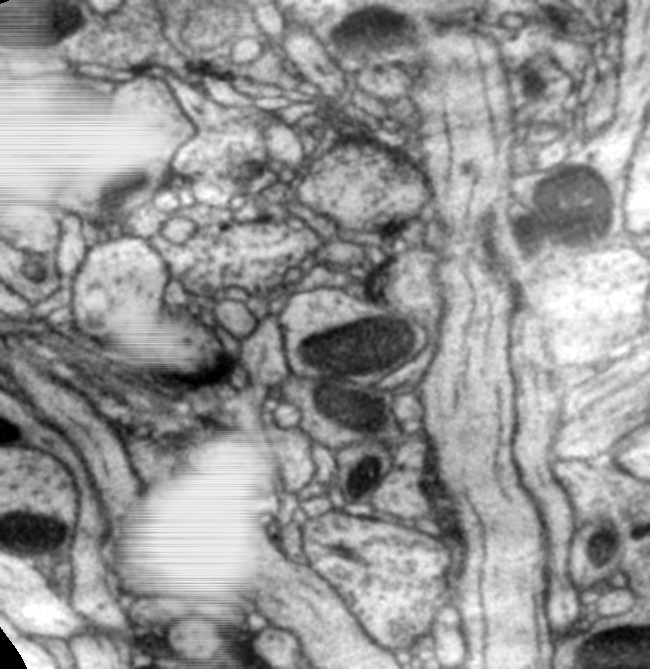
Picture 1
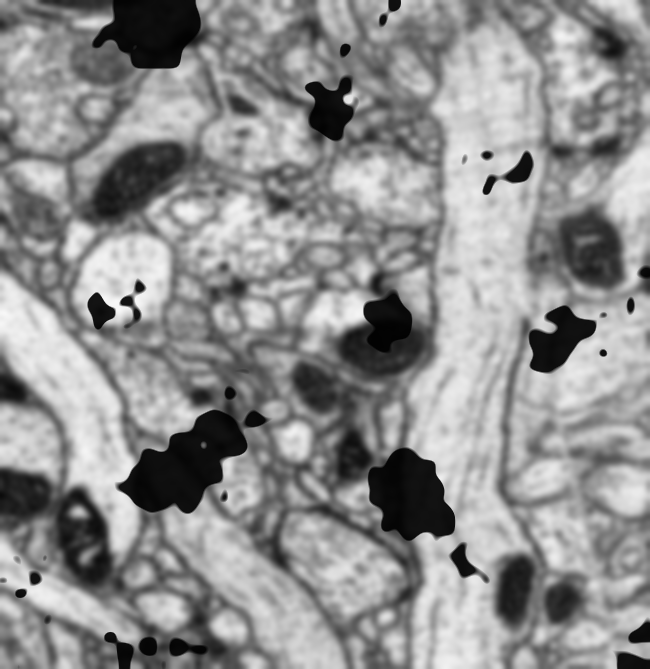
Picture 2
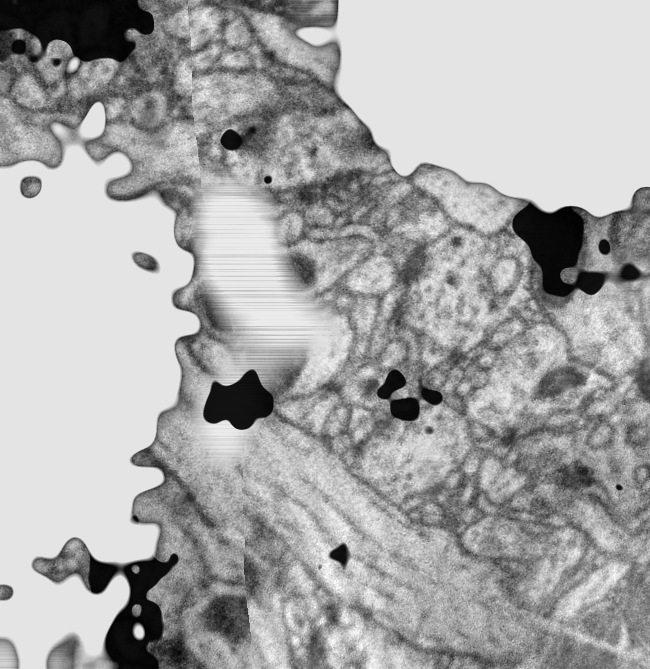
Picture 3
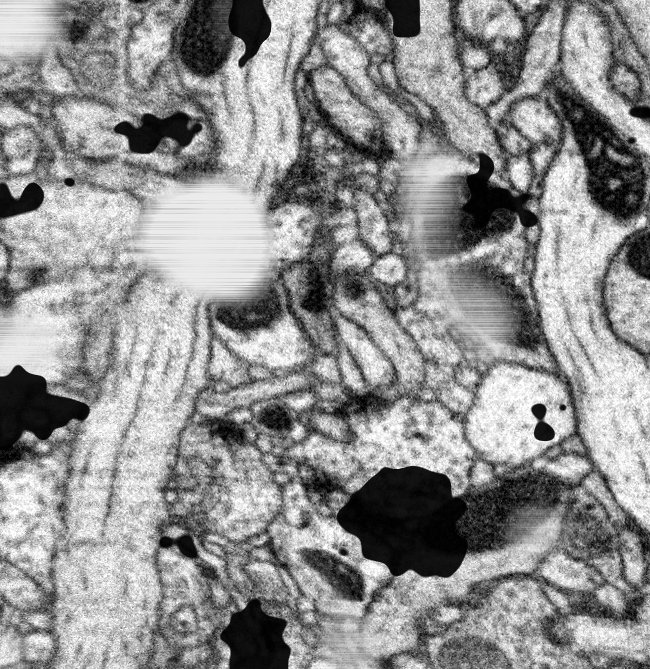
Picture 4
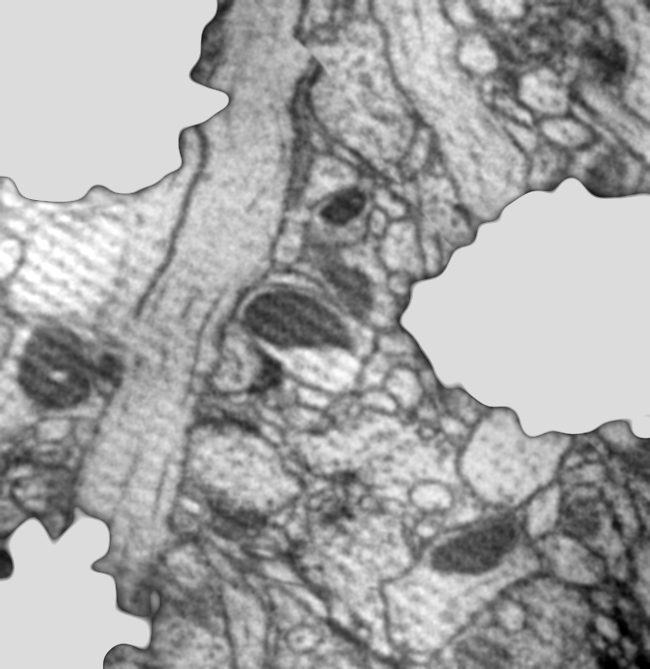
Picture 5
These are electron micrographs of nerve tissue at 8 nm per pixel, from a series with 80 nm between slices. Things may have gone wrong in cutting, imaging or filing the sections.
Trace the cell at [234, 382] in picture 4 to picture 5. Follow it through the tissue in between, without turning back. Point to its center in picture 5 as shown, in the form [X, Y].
[244, 368]

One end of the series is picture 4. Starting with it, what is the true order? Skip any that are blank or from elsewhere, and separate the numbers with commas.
4, 3, 2, 5, 1

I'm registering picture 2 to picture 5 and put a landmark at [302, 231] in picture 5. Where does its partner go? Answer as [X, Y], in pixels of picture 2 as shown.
[383, 437]

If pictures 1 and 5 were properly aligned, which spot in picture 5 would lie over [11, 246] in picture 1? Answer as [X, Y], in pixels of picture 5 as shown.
[593, 543]

